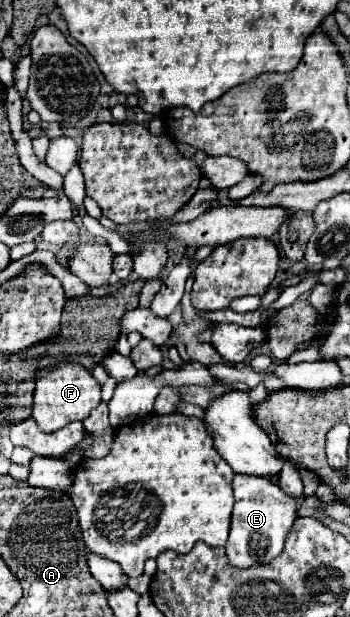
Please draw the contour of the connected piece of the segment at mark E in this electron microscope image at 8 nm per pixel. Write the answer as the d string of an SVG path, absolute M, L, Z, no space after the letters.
M235 474L233 492L235 492L235 508L231 518L231 534L225 546L227 560L237 570L269 564L283 552L289 528L297 518L297 506L277 484L261 476Z

